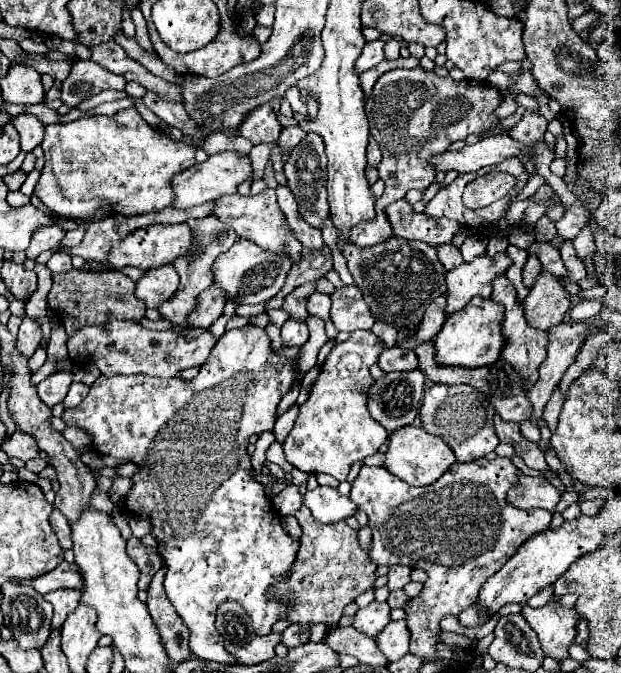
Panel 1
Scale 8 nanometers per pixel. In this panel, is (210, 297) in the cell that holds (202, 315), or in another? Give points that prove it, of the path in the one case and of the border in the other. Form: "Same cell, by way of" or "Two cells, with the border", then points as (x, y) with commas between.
Same cell, by way of (203, 306)

